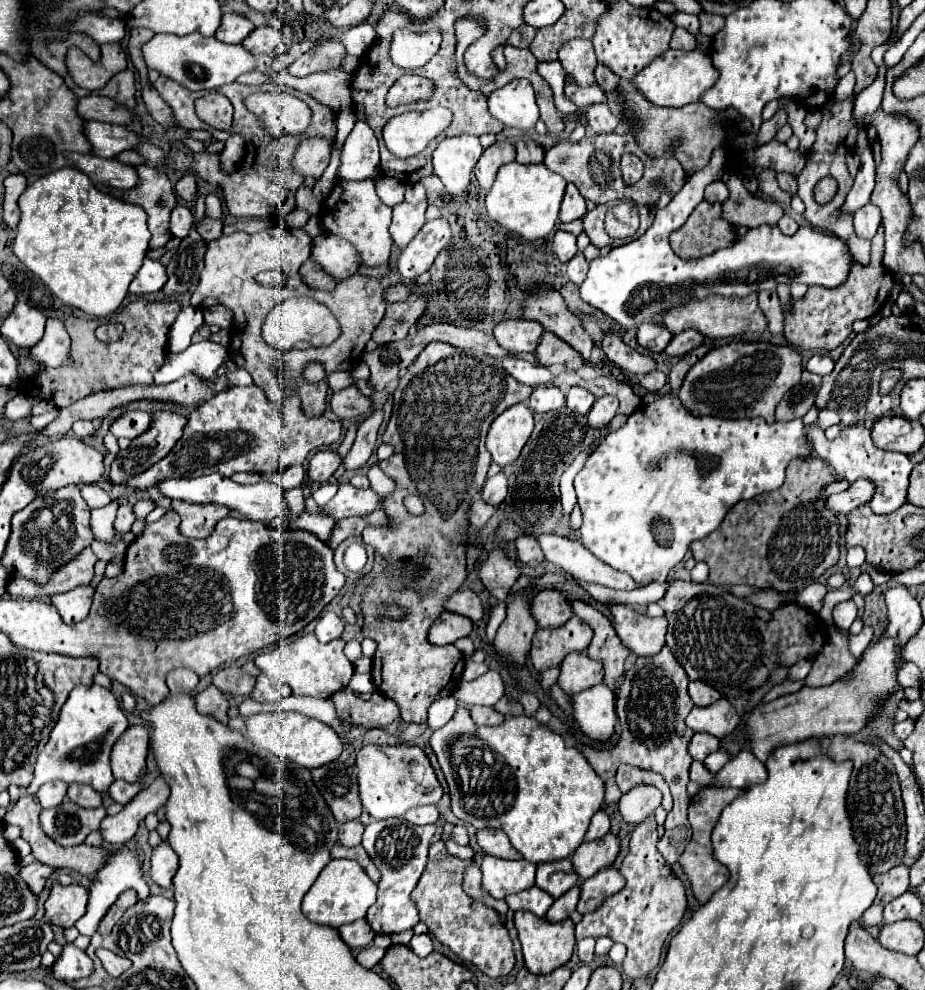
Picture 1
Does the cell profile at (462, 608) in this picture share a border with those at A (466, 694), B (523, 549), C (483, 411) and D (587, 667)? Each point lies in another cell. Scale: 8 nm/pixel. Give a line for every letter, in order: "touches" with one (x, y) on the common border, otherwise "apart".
A: apart
B: apart
C: touches (450, 597)
D: apart

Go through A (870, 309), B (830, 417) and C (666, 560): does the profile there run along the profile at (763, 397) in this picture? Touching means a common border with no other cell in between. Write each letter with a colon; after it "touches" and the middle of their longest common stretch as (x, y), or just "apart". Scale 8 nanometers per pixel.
A: touches (793, 347)
B: apart
C: touches (721, 417)

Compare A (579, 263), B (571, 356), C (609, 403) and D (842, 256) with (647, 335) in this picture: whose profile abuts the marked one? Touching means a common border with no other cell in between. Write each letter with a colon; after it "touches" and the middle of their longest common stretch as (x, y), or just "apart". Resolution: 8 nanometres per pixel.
A: apart
B: apart
C: apart
D: touches (646, 321)

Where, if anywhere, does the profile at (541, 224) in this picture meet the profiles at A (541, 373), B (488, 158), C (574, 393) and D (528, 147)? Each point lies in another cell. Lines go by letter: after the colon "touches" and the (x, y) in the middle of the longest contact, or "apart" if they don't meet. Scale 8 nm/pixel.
A: apart
B: touches (497, 172)
C: apart
D: touches (527, 163)

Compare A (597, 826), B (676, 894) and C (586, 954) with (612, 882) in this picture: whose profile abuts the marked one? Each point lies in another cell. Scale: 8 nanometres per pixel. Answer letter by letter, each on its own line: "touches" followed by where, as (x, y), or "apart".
A: apart
B: touches (612, 895)
C: apart

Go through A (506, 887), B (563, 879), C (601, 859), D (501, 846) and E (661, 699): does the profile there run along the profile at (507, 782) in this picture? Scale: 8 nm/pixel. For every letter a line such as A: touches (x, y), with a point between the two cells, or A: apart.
A: touches (529, 862)
B: touches (553, 862)
C: touches (576, 849)
D: touches (507, 837)
E: touches (590, 766)

